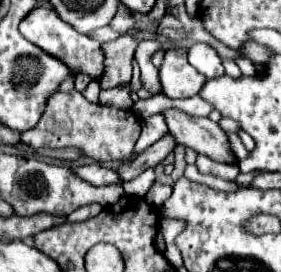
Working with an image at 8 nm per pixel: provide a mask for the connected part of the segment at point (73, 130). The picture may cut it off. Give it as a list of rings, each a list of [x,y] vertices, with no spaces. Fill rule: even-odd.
[[[55,92],[45,106],[45,112],[35,128],[21,134],[21,142],[33,148],[81,148],[89,158],[97,162],[129,160],[133,146],[141,134],[141,120],[133,110],[121,110],[103,104],[91,104],[81,92]]]

